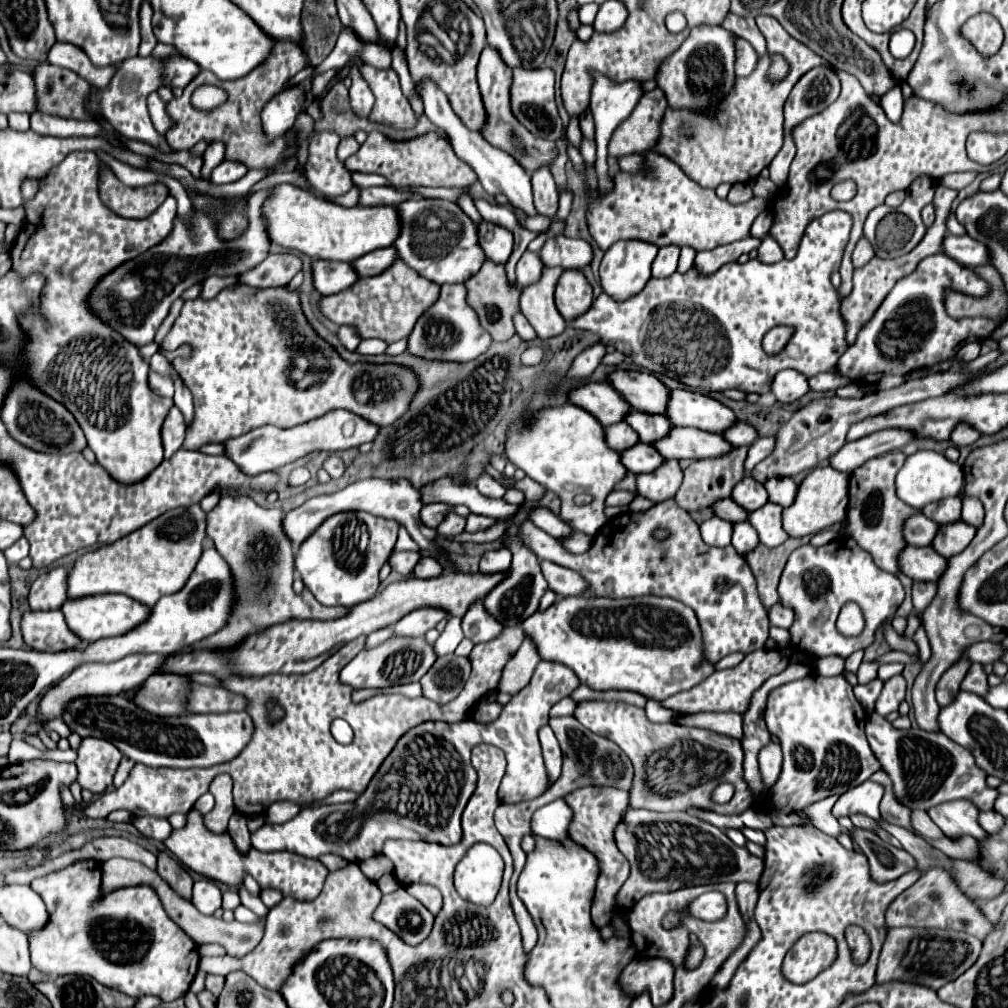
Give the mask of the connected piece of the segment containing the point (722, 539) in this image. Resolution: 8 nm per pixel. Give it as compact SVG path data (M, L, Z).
M710 517L708 521L704 521L700 525L700 533L702 533L702 541L706 545L726 547L726 545L730 545L730 537L732 537L732 523L722 521L718 517Z

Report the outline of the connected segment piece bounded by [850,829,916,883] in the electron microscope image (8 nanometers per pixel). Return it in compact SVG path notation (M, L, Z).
M852 829L850 835L856 841L858 849L868 857L870 875L876 883L896 881L908 871L916 869L916 861L910 853L892 847L890 843L882 841L878 835L864 829Z

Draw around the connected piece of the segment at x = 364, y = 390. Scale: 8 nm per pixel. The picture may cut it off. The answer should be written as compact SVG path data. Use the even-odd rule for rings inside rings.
M236 283L232 287L222 289L214 299L198 297L194 301L186 301L174 327L160 343L160 349L176 351L180 345L190 345L192 353L186 361L178 361L176 357L174 369L182 377L184 385L190 389L196 413L192 427L186 431L186 449L198 449L206 443L224 443L226 439L244 435L246 431L252 431L254 427L262 425L290 429L310 419L324 417L328 411L334 409L346 409L366 419L368 423L386 427L386 423L394 423L394 419L398 419L398 415L406 411L406 403L410 403L410 395L414 395L418 385L414 373L406 367L370 363L350 365L344 359L340 359L338 353L326 341L316 337L300 309L298 293L286 291L286 287L254 289L250 285ZM302 349L310 349L314 353L314 363L318 363L318 367L312 373L318 373L318 381L310 387L298 389L298 385L290 377L290 371L294 369L296 353Z

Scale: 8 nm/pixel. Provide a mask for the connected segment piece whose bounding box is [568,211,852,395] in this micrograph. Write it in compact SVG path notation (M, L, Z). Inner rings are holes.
M844 211L826 213L806 227L800 251L792 261L782 259L780 263L764 265L758 259L750 259L744 265L726 263L710 277L702 277L690 269L686 275L674 273L666 279L650 279L644 291L626 303L614 303L602 293L584 315L572 319L568 325L600 335L602 343L616 347L620 353L628 353L638 367L668 375L702 393L740 389L744 393L762 395L770 391L774 375L782 369L790 367L806 377L832 371L836 361L848 349L848 343L842 317L838 315L840 299L830 283L830 275L840 267L850 227L852 219ZM776 325L792 325L796 327L796 333L780 355L770 357L762 351L762 335Z

